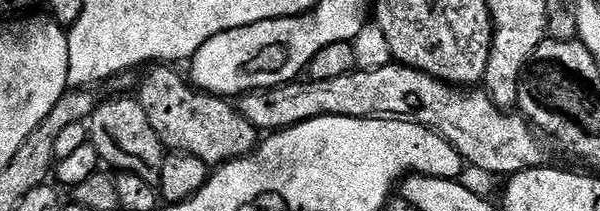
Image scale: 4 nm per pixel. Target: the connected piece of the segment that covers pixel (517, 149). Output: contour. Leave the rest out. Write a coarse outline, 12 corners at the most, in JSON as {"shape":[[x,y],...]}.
{"shape":[[396,62],[241,96],[261,134],[320,116],[400,118],[466,165],[546,167],[542,137],[484,90]]}

